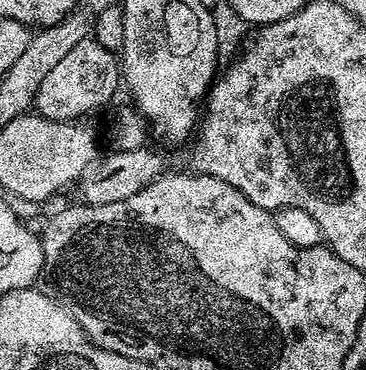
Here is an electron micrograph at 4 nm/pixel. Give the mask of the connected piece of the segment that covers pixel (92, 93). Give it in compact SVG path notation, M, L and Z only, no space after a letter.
M88 39L77 43L68 51L53 71L41 79L41 87L35 92L34 112L50 121L79 121L86 113L95 113L111 101L111 96L121 89L121 61L101 43Z

